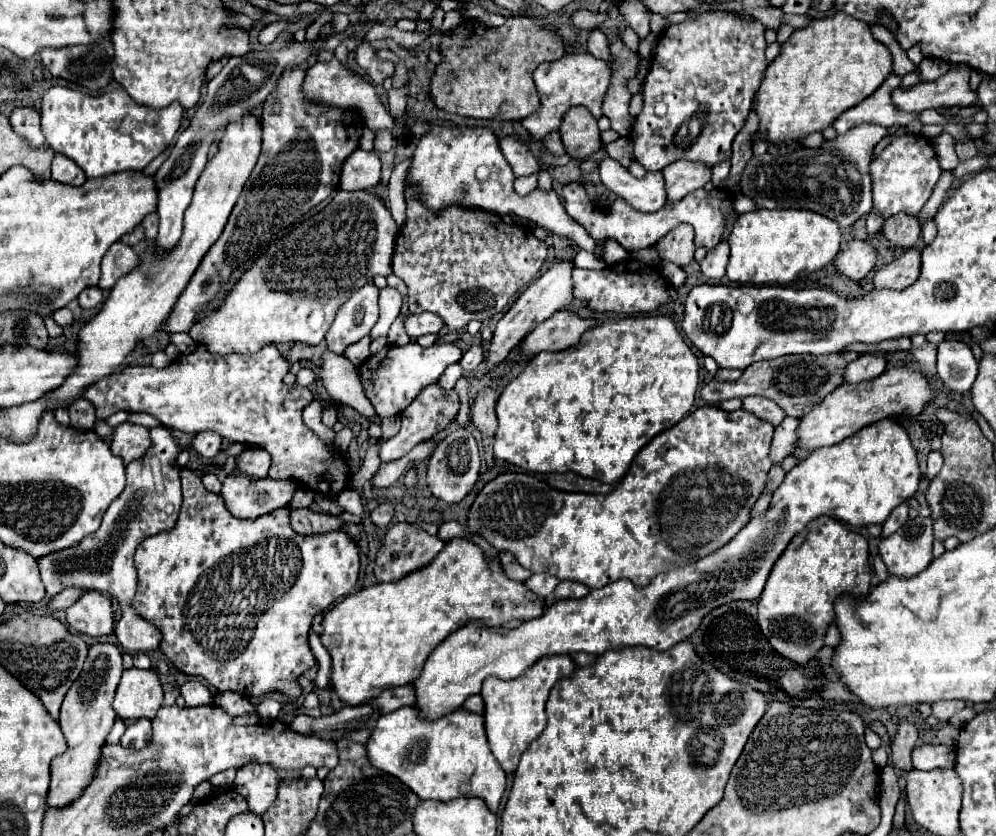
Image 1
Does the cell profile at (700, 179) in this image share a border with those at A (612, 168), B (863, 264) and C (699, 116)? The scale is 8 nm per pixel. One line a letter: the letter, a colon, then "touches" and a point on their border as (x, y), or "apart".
A: touches (664, 187)
B: apart
C: touches (688, 162)

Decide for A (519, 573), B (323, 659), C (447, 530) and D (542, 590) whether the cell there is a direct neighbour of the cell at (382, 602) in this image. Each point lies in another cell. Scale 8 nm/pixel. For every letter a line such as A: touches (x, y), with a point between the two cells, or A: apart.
A: touches (506, 575)
B: touches (330, 659)
C: touches (453, 537)
D: touches (533, 592)

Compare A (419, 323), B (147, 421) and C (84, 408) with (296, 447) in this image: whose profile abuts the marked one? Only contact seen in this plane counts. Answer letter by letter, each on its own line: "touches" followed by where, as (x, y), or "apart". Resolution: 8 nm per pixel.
A: apart
B: touches (150, 414)
C: touches (91, 403)

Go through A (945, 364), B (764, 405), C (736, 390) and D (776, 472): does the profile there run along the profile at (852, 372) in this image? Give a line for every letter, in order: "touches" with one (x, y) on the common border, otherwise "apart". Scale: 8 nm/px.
A: apart
B: apart
C: touches (843, 372)
D: apart

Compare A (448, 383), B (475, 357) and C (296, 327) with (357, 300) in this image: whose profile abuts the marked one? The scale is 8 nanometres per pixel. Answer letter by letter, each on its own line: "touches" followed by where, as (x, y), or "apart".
A: apart
B: apart
C: touches (342, 305)

